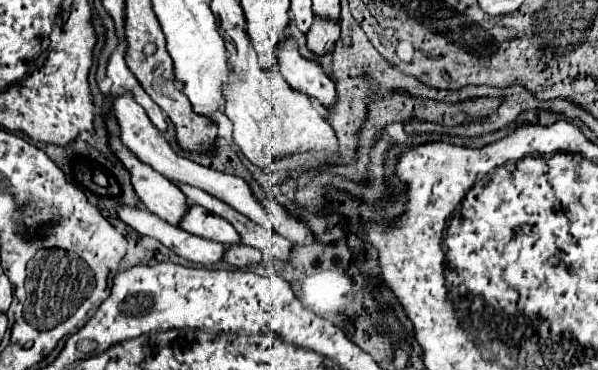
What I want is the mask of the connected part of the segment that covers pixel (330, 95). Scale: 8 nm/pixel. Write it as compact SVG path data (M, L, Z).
M286 38L278 48L280 60L280 74L284 80L298 92L304 92L308 98L318 100L324 108L332 108L336 104L336 86L334 82L322 72L320 62L304 60L298 54L292 38Z

